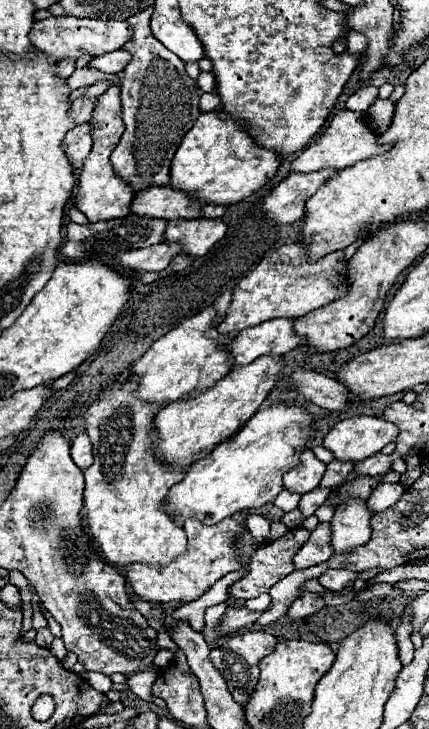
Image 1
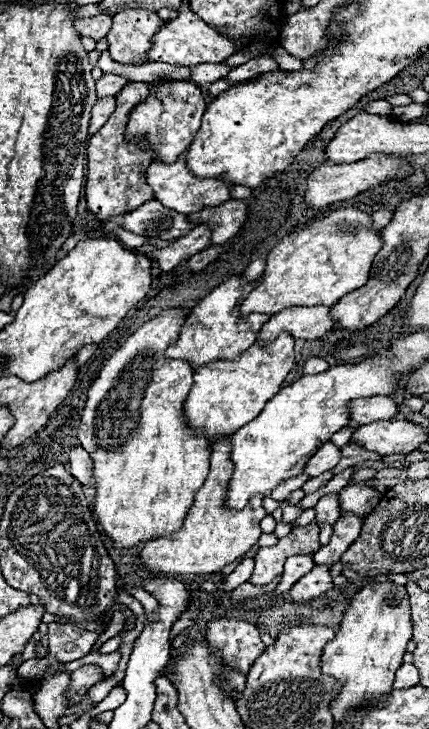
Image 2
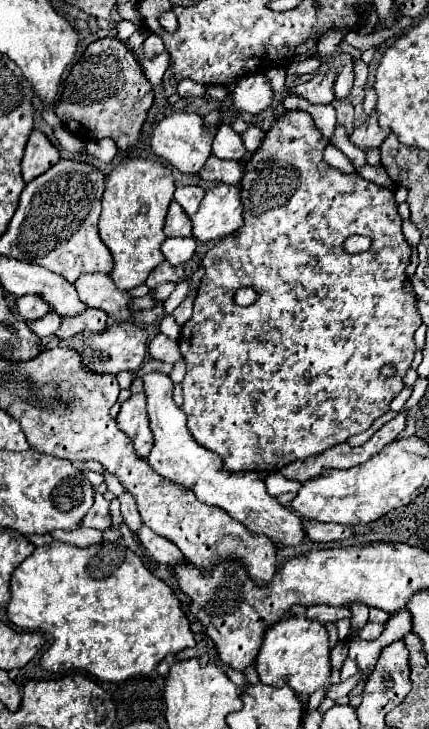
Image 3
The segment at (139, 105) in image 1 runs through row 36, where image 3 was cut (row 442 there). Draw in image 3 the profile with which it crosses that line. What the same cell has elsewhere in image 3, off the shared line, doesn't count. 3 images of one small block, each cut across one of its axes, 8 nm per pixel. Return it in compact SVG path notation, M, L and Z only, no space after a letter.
M134 394L122 406L116 418L118 428L132 440L134 450L140 458L146 458L154 446L154 436L150 430L150 420L146 412L146 396Z

